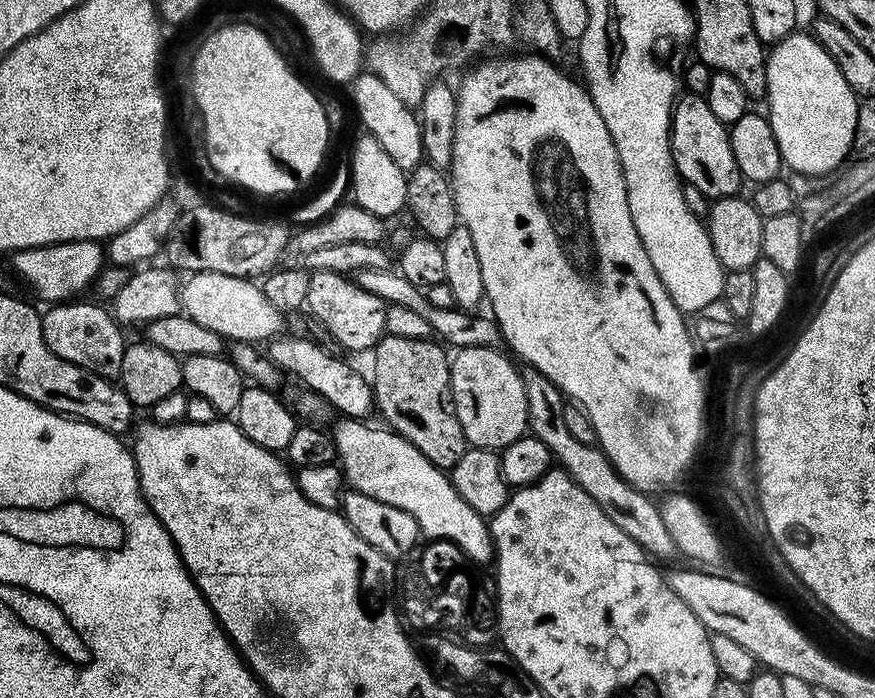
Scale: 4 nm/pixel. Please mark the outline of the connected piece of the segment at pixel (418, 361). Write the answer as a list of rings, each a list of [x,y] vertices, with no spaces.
[[[383,335],[376,343],[372,360],[370,383],[374,397],[374,408],[384,415],[383,423],[396,432],[406,442],[412,443],[436,466],[443,470],[451,470],[465,451],[470,447],[464,437],[462,422],[458,422],[456,408],[452,404],[452,365],[449,353],[443,343],[435,339],[418,339]]]

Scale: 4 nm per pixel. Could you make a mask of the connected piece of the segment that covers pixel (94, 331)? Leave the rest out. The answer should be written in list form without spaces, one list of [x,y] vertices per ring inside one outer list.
[[[78,302],[53,303],[41,315],[42,334],[46,346],[58,354],[66,362],[74,366],[82,366],[102,378],[115,381],[122,370],[122,354],[126,347],[126,339],[120,331],[113,313],[107,307],[96,304],[76,304]]]

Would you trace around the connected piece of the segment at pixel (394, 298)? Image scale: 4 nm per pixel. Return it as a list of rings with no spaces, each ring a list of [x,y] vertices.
[[[362,269],[355,273],[354,279],[362,290],[382,298],[385,305],[405,307],[406,310],[414,311],[419,317],[424,318],[432,327],[433,333],[445,345],[451,346],[453,344],[453,349],[496,348],[501,343],[500,325],[496,323],[491,315],[476,316],[480,314],[473,314],[471,311],[458,307],[443,308],[442,306],[430,306],[427,295],[402,276],[399,271]]]

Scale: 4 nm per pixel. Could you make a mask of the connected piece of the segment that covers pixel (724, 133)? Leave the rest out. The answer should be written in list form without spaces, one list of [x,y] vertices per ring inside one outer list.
[[[684,94],[672,110],[672,157],[683,183],[698,189],[709,201],[737,195],[741,191],[742,177],[738,162],[734,162],[734,150],[730,146],[729,125],[718,122],[710,111],[703,95]]]

